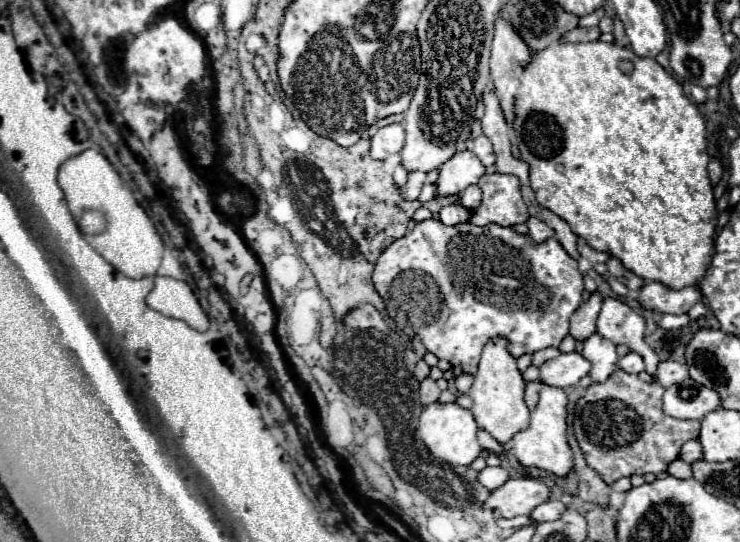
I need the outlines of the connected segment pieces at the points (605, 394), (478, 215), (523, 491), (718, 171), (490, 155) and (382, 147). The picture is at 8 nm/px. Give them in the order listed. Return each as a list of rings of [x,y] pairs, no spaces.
[[[614,371],[606,383],[592,383],[584,397],[578,399],[578,411],[574,419],[574,433],[578,445],[584,453],[586,463],[602,475],[610,485],[620,477],[630,477],[634,473],[660,473],[680,457],[680,447],[698,437],[700,421],[672,419],[662,413],[664,387],[654,383],[644,383],[638,375],[624,371]]]
[[[494,173],[480,177],[478,185],[482,189],[482,205],[472,213],[470,223],[498,223],[502,227],[512,227],[516,223],[524,223],[530,217],[520,195],[518,177]]]
[[[512,477],[502,487],[490,491],[484,507],[496,511],[500,517],[516,517],[530,515],[536,505],[548,499],[550,491],[544,483],[528,477]]]
[[[714,157],[714,159],[708,163],[708,173],[710,173],[712,185],[716,185],[716,183],[720,181],[720,177],[722,177],[722,161],[720,161],[720,157]]]
[[[480,135],[480,137],[476,137],[476,139],[469,139],[464,143],[464,148],[476,153],[478,159],[480,159],[486,167],[494,165],[494,161],[496,161],[494,151],[492,151],[492,145],[490,145],[490,139],[488,139],[486,135]]]
[[[394,123],[378,129],[370,139],[370,155],[374,159],[388,159],[390,155],[400,153],[404,145],[404,127],[402,123]]]

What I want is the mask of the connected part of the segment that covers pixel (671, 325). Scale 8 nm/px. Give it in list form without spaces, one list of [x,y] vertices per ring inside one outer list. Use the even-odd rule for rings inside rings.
[[[662,315],[660,317],[660,321],[658,321],[658,325],[662,327],[662,329],[680,329],[680,327],[684,327],[684,325],[688,325],[690,323],[690,319],[688,319],[688,315]]]

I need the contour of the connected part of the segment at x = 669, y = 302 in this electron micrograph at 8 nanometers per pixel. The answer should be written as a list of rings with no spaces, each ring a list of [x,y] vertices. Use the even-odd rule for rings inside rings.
[[[646,283],[638,291],[636,301],[644,309],[652,309],[660,313],[688,313],[698,297],[700,297],[700,289],[694,287],[684,287],[680,291],[674,291],[662,283]]]

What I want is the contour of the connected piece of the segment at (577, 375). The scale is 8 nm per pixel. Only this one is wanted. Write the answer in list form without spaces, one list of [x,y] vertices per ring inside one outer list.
[[[562,353],[556,359],[546,361],[540,367],[540,381],[550,387],[574,387],[584,375],[588,375],[590,363],[578,353]]]

